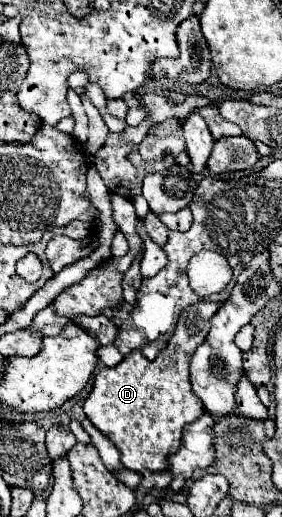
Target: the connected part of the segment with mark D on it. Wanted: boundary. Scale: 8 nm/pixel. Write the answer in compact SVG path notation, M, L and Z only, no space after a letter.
M199 301L197 305L183 309L175 333L155 361L145 359L143 353L135 349L125 355L119 365L105 367L95 375L93 391L83 407L87 419L119 449L123 467L131 471L165 471L169 453L175 453L181 447L183 427L203 415L201 399L191 389L189 361L191 353L205 341L211 329L209 319L219 305L221 303Z

